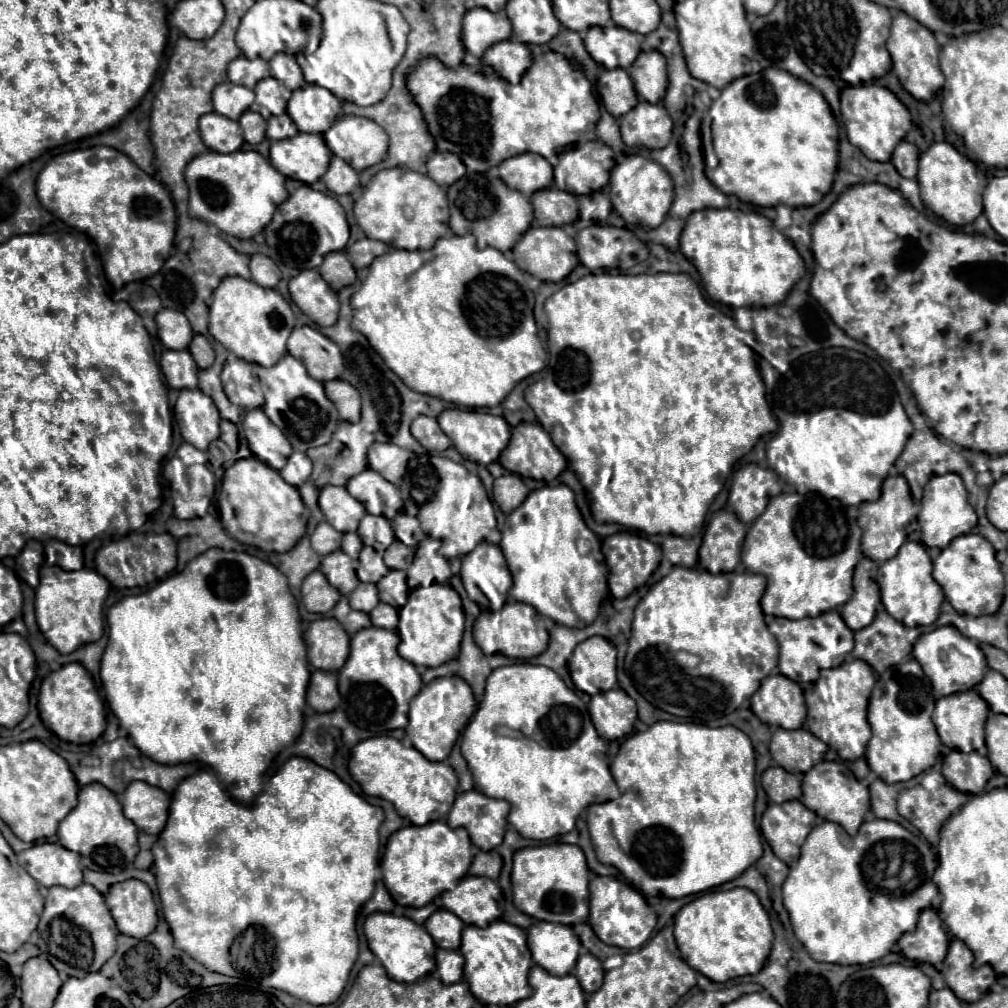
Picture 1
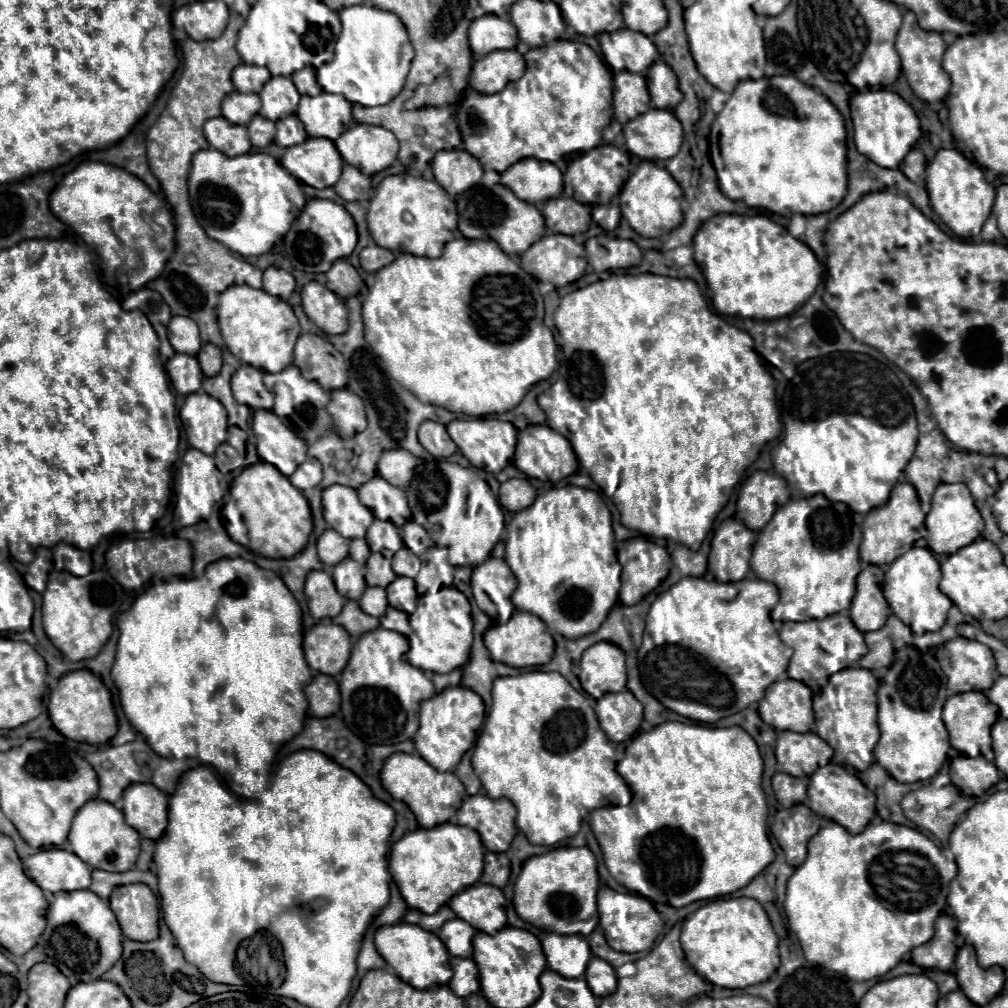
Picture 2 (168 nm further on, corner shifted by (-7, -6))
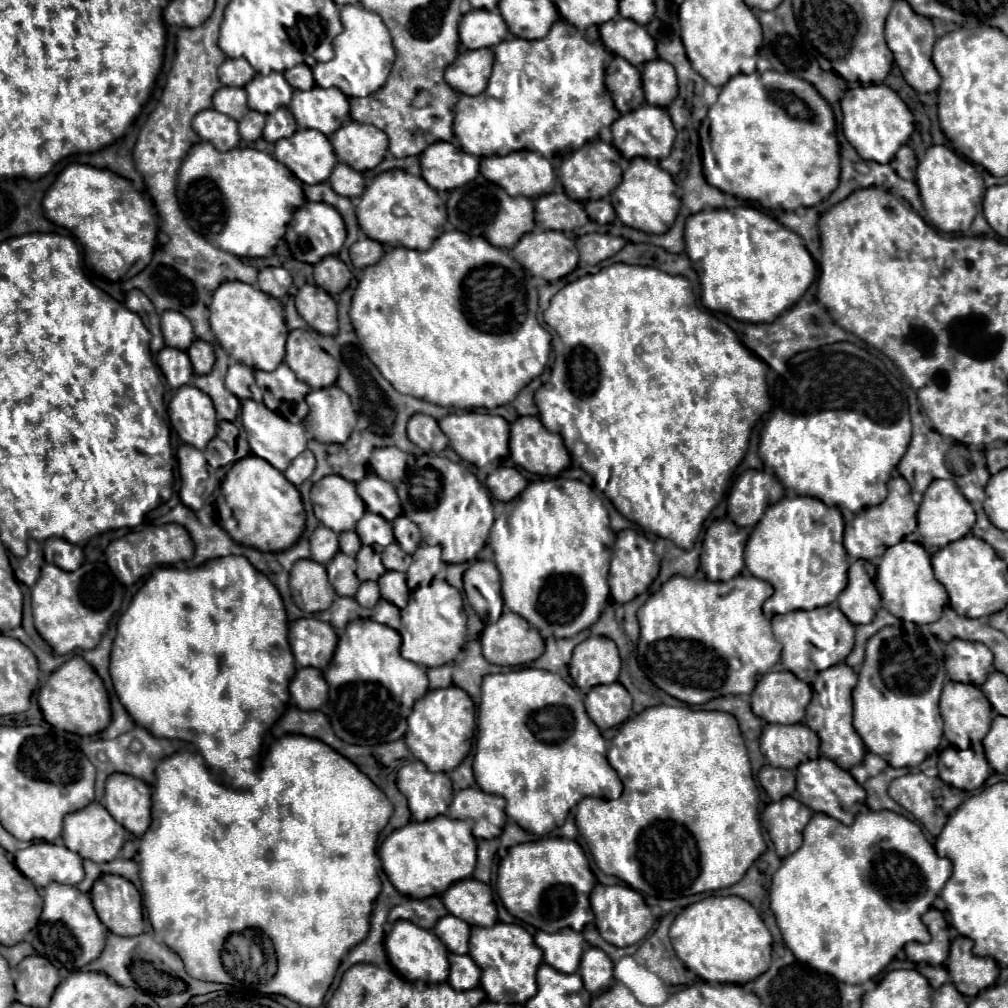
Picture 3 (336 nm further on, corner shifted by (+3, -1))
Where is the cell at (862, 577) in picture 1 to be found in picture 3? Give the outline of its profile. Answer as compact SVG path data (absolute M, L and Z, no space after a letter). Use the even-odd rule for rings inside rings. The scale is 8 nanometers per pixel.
M854 561L848 569L848 587L838 597L840 611L850 623L870 623L880 609L880 593L872 577L866 573L866 561Z

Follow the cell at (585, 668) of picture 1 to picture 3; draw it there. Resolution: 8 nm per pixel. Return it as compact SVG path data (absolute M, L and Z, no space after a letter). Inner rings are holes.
M588 637L576 645L570 661L570 677L574 683L588 691L596 685L608 685L618 679L620 655L616 643L608 637Z

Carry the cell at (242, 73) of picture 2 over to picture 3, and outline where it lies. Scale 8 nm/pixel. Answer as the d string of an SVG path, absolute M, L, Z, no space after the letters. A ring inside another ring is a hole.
M226 59L218 67L218 79L222 85L228 87L244 87L254 75L256 71L246 59Z

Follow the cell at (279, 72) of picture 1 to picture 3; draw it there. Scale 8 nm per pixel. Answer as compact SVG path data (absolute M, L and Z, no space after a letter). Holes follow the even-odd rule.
M300 63L288 71L284 71L284 77L288 79L288 83L294 87L294 89L302 89L302 91L308 91L314 87L314 79L312 79L312 71L306 63Z

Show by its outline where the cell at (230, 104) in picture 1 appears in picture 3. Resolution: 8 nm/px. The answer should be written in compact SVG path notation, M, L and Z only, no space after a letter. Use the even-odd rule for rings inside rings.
M220 87L214 95L214 109L236 121L242 119L248 111L246 91L242 87Z

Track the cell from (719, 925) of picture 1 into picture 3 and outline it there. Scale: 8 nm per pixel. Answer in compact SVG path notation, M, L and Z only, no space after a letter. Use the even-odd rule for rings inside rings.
M706 897L688 905L670 927L670 941L678 959L706 981L744 985L770 967L772 935L756 909L742 897Z

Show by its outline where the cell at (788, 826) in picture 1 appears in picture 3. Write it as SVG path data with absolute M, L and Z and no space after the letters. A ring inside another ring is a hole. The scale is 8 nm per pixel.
M784 797L782 801L766 805L760 821L766 827L778 857L784 859L800 847L802 829L806 827L810 817L812 811L794 797Z

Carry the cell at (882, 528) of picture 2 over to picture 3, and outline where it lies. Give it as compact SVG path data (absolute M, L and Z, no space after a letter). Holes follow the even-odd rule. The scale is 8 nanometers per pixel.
M896 475L888 481L888 497L884 499L884 503L876 505L876 507L864 507L848 525L844 531L844 547L848 551L848 557L852 559L876 559L882 557L882 553L900 543L906 535L910 535L912 531L916 531L916 511L918 507L912 501L910 495L910 485L906 483L904 477Z

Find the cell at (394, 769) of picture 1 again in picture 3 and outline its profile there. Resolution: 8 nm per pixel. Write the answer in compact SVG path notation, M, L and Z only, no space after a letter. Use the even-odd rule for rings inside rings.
M406 759L396 767L396 787L408 799L416 821L444 815L452 803L452 781L446 773L432 773L418 759Z

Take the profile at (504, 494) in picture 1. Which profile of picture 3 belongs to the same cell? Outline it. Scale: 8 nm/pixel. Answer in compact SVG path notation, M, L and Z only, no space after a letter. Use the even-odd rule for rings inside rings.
M500 467L486 479L490 495L498 501L512 501L516 495L520 495L520 491L524 491L526 485L528 481L514 467Z

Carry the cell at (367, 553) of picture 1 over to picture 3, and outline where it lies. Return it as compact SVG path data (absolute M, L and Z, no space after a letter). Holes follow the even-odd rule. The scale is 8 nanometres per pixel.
M362 547L356 555L356 575L360 581L376 581L382 573L386 573L384 565L380 563L380 555L372 547Z

